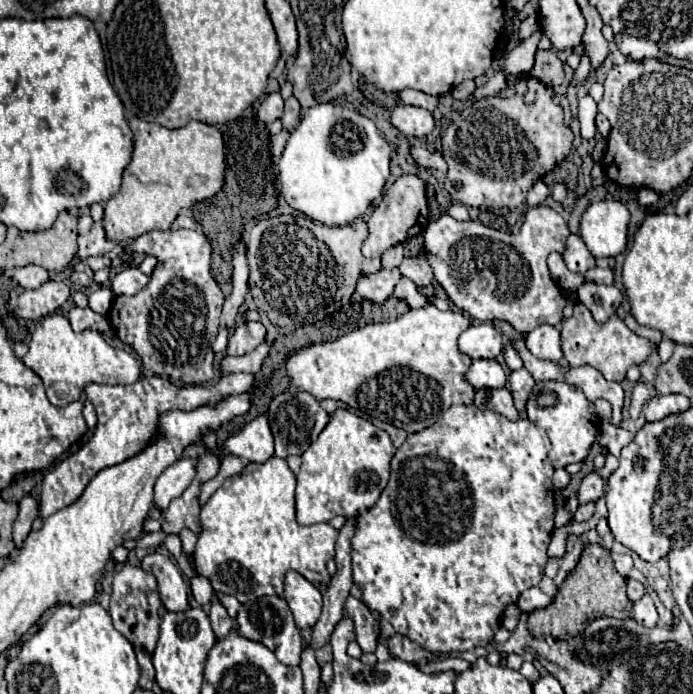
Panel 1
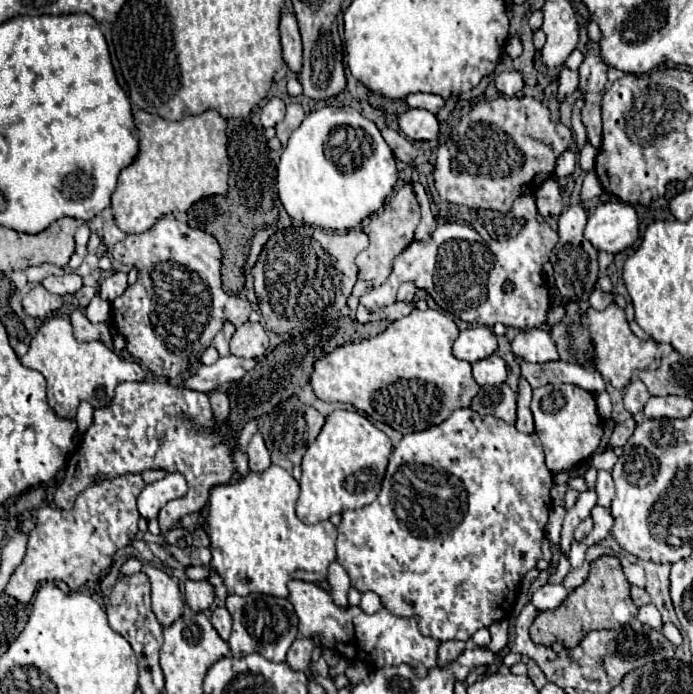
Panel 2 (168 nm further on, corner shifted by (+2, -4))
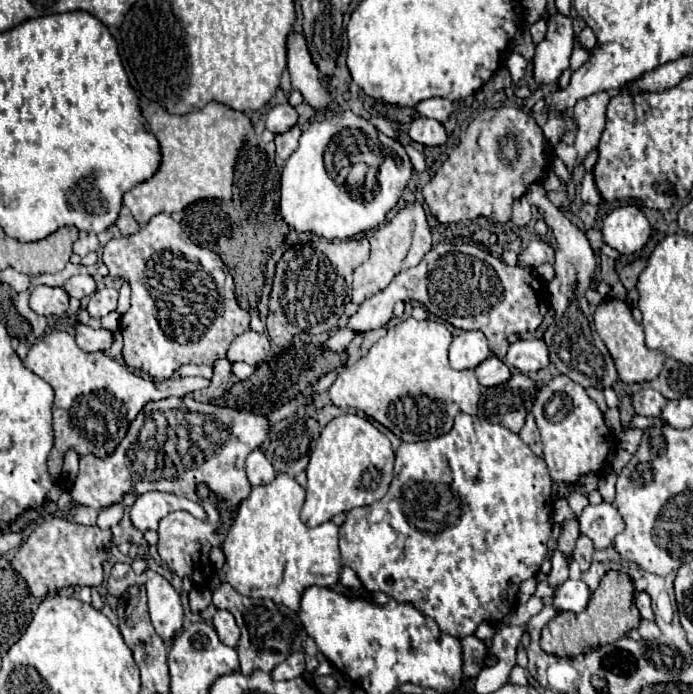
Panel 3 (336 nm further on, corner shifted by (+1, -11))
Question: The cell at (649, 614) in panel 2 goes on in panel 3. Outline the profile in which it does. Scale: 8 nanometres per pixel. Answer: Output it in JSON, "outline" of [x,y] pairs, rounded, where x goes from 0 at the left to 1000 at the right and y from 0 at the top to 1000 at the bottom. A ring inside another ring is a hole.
{"outline":[[[925,890],[925,899],[922,899],[922,914],[928,922],[937,922],[937,919],[948,919],[951,916],[951,905],[945,896],[937,896],[931,890]]]}

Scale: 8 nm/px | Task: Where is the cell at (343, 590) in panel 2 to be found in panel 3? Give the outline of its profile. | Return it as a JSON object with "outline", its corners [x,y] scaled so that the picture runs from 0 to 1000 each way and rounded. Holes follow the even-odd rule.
{"outline":[[[501,816],[492,821],[492,841],[501,844],[501,847],[521,847],[518,833],[515,833],[512,824],[509,824],[506,818],[501,818]]]}

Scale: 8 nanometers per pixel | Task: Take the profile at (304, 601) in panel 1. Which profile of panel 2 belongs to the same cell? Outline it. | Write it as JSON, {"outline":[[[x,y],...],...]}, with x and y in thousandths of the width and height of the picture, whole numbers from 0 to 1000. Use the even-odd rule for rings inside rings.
{"outline":[[[418,837],[416,849],[416,863],[433,892],[430,909],[439,918],[453,918],[465,932],[488,935],[494,947],[505,952],[525,952],[537,964],[586,955],[597,964],[597,970],[603,970],[603,976],[615,976],[615,970],[629,961],[635,924],[626,924],[623,918],[606,912],[603,889],[574,889],[560,878],[531,886],[519,875],[491,875],[479,866],[479,857],[473,852],[442,837]]]}

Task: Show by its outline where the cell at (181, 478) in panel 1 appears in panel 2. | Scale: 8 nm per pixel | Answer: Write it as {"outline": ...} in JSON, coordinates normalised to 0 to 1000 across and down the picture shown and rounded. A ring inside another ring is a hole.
{"outline":[[[242,682],[237,690],[216,696],[199,713],[199,736],[208,748],[225,748],[228,736],[248,719],[266,716],[271,707],[268,690],[260,682]]]}

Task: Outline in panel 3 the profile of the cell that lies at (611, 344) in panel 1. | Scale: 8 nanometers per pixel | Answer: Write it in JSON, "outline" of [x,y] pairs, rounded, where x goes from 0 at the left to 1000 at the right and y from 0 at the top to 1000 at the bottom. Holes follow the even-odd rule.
{"outline":[[[876,432],[867,435],[859,447],[859,470],[861,470],[861,481],[867,484],[867,490],[873,493],[873,499],[882,507],[882,516],[887,522],[893,548],[902,553],[916,553],[916,550],[931,550],[931,548],[942,548],[960,522],[960,510],[948,507],[948,504],[937,504],[931,499],[931,484],[928,484],[928,473],[913,461],[911,447],[902,435],[896,432]]]}

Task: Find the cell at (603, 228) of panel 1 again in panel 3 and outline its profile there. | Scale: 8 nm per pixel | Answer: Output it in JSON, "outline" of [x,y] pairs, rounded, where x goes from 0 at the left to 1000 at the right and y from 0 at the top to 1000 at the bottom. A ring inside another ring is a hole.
{"outline":[[[899,297],[879,305],[867,326],[867,346],[896,366],[922,363],[939,340],[931,308],[916,297]]]}

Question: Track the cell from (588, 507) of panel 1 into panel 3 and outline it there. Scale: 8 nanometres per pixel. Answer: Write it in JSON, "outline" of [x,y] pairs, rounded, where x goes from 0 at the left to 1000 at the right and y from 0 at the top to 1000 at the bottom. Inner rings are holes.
{"outline":[[[838,769],[830,781],[830,793],[827,793],[827,807],[835,810],[838,821],[847,821],[853,816],[853,801],[856,801],[859,790],[856,790],[856,781],[850,772]]]}

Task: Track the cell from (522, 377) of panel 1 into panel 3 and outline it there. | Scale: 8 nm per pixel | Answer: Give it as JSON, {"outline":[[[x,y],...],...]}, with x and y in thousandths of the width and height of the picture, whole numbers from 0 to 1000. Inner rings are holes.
{"outline":[[[760,594],[760,602],[758,602],[758,614],[755,620],[749,622],[749,628],[763,640],[763,646],[775,654],[775,657],[784,657],[781,651],[781,631],[778,631],[778,620],[775,620],[775,611],[772,611],[772,602],[766,594]]]}

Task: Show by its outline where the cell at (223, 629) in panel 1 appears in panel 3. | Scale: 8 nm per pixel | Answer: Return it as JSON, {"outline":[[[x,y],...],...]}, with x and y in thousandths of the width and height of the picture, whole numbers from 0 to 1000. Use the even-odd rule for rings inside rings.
{"outline":[[[313,879],[310,888],[307,888],[307,902],[316,914],[316,922],[325,928],[325,931],[333,931],[339,934],[342,931],[342,922],[345,922],[345,905],[339,899],[339,890],[336,885],[325,882],[325,879]]]}

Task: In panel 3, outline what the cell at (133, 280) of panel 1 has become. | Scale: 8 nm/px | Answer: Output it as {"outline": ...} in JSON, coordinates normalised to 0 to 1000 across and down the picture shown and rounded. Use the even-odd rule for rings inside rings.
{"outline":[[[146,415],[146,418],[134,421],[128,429],[128,438],[126,438],[131,458],[149,458],[152,452],[163,450],[169,444],[169,429],[172,429],[169,415]]]}

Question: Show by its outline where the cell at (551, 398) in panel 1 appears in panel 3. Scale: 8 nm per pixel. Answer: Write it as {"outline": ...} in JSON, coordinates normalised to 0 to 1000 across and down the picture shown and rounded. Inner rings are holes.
{"outline":[[[801,542],[786,553],[769,579],[769,599],[784,634],[784,654],[792,671],[795,692],[830,697],[850,680],[864,680],[885,643],[885,628],[873,614],[870,597],[850,573],[844,559],[827,550],[821,542]]]}

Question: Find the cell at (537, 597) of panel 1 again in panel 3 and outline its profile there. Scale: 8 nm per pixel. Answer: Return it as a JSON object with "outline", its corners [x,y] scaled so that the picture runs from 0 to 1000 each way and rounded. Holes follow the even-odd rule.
{"outline":[[[815,836],[798,856],[798,873],[804,879],[841,882],[853,862],[853,850],[838,836]]]}

